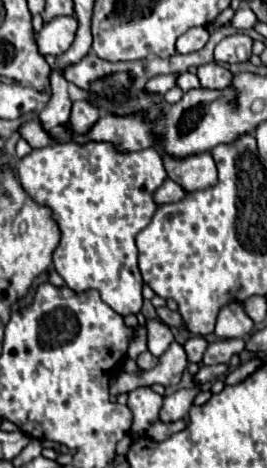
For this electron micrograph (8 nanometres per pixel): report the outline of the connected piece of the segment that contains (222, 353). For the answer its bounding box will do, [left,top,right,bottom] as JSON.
[203,339,245,365]

